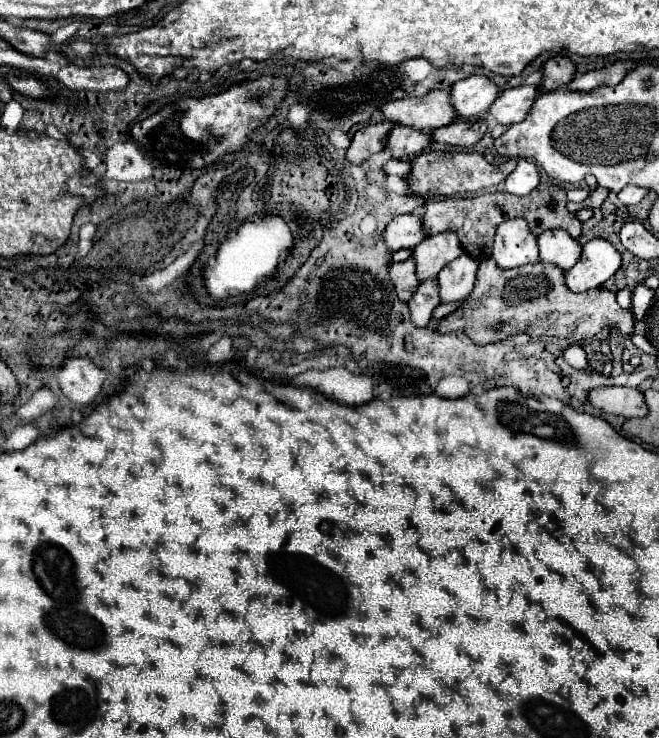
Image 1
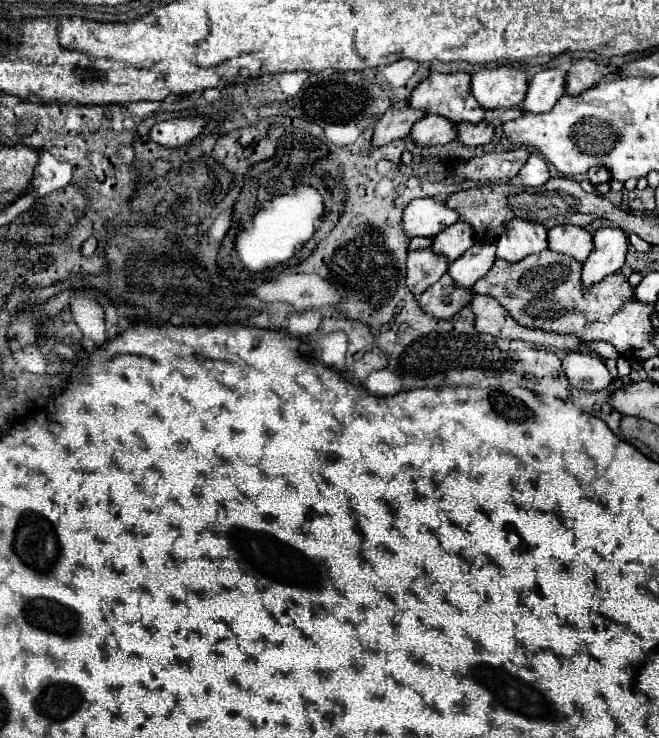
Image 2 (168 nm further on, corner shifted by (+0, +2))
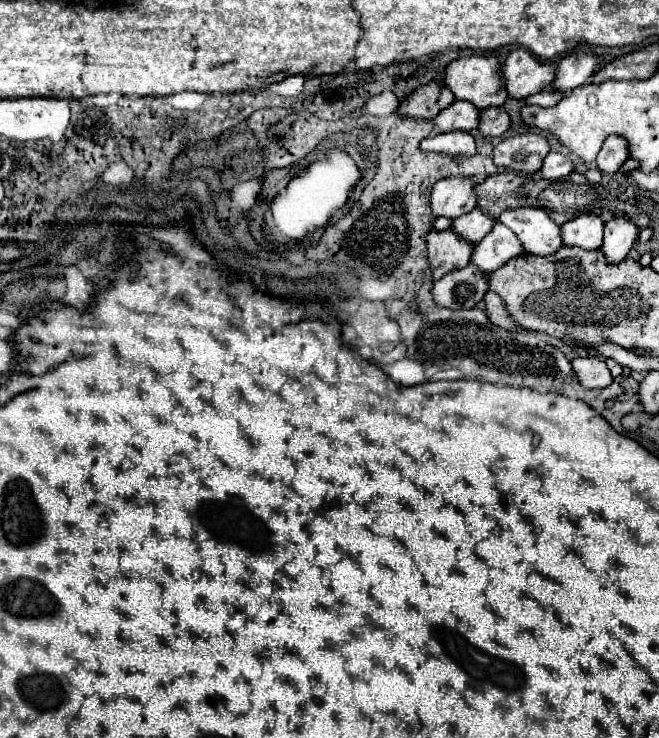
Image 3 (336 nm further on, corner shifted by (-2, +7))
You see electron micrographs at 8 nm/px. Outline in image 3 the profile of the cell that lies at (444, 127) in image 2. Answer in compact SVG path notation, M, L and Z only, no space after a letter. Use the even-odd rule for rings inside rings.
M455 100L449 108L443 108L435 118L433 124L441 128L441 132L471 132L477 128L479 122L479 108L475 108L471 102L459 102Z

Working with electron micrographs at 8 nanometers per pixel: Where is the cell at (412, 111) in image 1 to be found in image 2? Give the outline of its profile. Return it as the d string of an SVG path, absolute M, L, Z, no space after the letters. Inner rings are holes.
M457 71L457 73L431 73L417 89L409 101L413 109L425 109L425 113L437 113L447 119L465 119L469 123L479 123L485 119L487 109L483 109L471 93L471 73Z

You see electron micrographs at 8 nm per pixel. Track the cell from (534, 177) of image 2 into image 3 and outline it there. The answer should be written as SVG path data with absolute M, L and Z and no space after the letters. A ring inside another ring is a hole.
M549 152L547 158L545 158L543 164L541 164L539 176L541 176L541 178L547 178L547 180L559 180L559 178L569 176L571 172L573 172L573 162L571 162L569 156Z

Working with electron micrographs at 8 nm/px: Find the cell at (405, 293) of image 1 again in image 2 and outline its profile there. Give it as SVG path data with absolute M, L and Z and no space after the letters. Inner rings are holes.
M431 247L427 249L415 249L407 257L407 283L415 297L421 297L421 293L431 287L435 281L439 281L441 275L445 275L449 269L449 261L435 253Z

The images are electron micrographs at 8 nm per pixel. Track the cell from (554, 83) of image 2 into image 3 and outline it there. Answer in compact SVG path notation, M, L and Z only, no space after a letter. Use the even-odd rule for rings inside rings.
M579 52L579 54L565 56L557 64L557 72L555 72L555 80L551 84L551 90L567 94L573 88L583 86L591 78L595 68L597 68L597 58L593 54Z

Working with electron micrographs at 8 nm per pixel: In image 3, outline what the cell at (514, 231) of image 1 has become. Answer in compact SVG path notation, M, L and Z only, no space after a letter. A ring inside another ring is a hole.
M541 208L507 210L501 214L499 222L515 232L523 244L525 254L547 256L555 254L563 246L559 226Z

